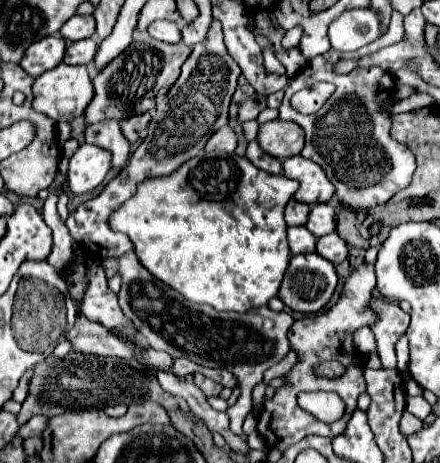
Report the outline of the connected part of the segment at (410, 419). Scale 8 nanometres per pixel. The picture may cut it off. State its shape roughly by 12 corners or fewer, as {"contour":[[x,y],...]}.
{"contour":[[404,412],[400,420],[402,436],[408,438],[414,430],[422,428],[416,416]]}

